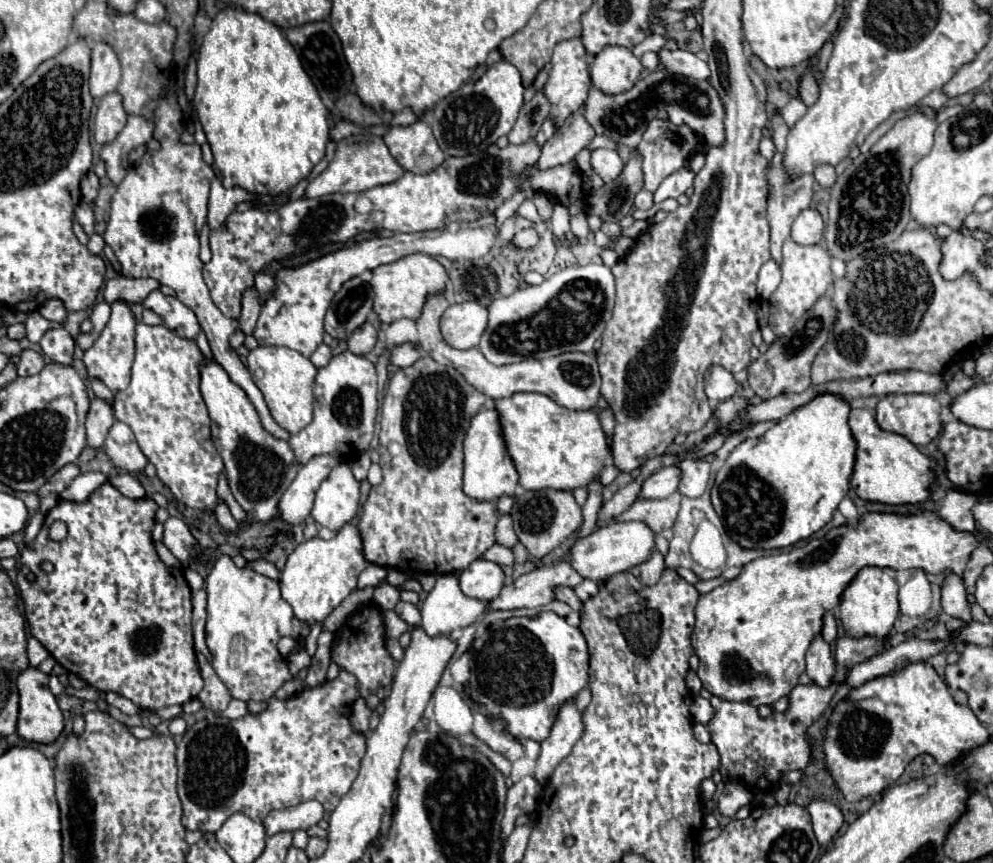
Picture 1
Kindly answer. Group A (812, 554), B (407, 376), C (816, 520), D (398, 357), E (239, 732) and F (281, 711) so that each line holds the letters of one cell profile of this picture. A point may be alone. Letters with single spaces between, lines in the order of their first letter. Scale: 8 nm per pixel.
A
B
C
D
E F

